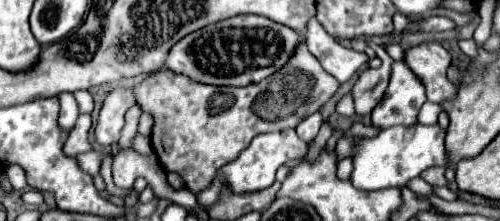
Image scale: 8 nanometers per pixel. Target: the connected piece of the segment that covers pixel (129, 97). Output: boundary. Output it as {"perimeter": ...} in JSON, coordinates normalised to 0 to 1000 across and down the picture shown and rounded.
{"perimeter":[[[232,398],[228,416],[216,425],[208,452],[208,480],[196,525],[196,570],[192,570],[192,643],[204,661],[216,661],[224,643],[240,633],[240,588],[248,570],[248,507],[272,471],[268,425],[260,398]]]}

